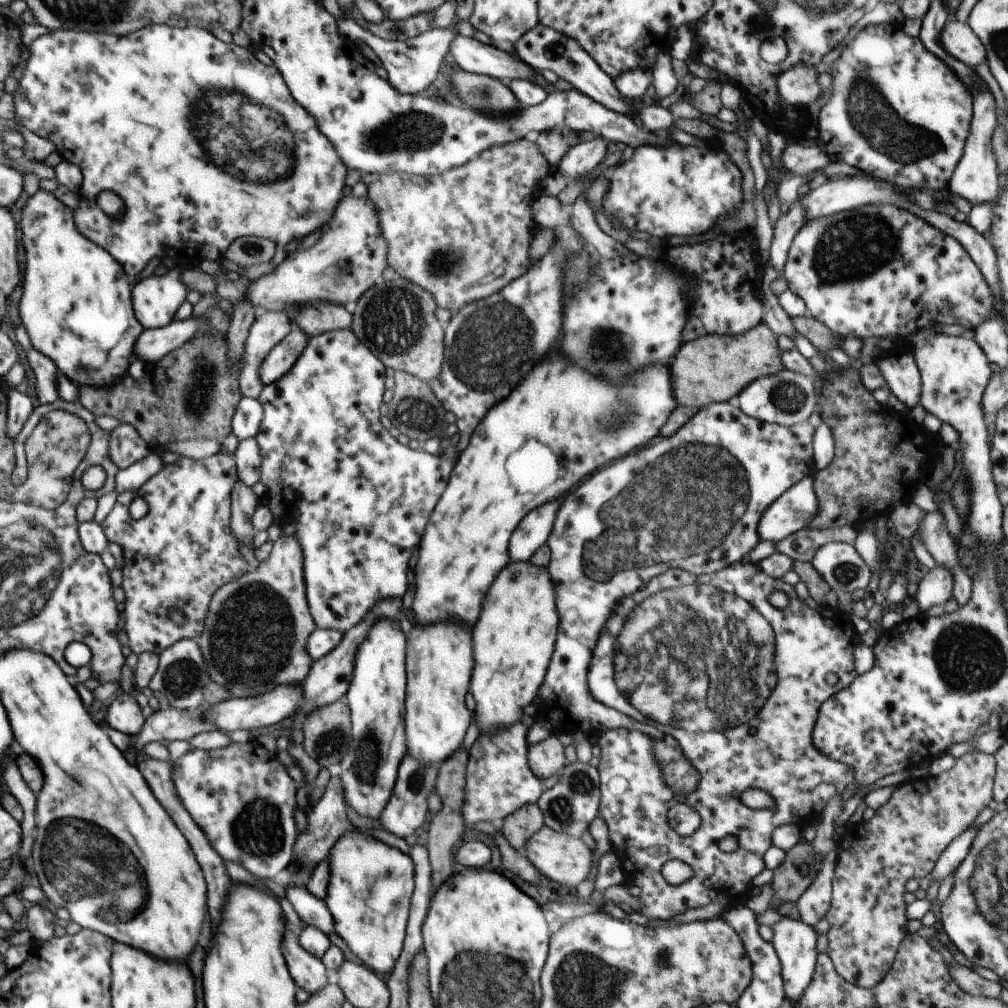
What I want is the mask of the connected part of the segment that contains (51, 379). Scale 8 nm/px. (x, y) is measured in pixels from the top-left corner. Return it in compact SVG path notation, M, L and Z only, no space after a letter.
M32 348L27 352L27 360L33 368L36 382L34 382L37 398L42 405L53 403L59 398L57 377L60 372L57 366L41 352Z

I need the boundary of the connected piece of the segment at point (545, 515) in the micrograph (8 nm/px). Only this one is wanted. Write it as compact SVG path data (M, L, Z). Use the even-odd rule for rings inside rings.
M558 502L544 504L532 510L510 538L510 560L528 562L531 556L548 540L558 512Z

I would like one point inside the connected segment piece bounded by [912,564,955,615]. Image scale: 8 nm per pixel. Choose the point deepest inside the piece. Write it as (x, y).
(936, 587)

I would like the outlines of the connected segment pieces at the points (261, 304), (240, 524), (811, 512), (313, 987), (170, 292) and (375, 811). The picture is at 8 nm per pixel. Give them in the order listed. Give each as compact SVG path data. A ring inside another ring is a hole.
M354 195L341 198L333 217L322 230L316 246L298 250L272 272L262 275L247 288L247 299L260 311L284 311L293 320L293 310L315 300L344 304L360 298L376 284L389 266L388 243L379 227L379 212L367 197Z
M236 484L231 492L231 529L239 540L239 544L246 544L254 548L252 540L256 532L252 524L252 515L259 504L258 496L250 487Z
M813 476L804 477L785 490L761 516L758 523L761 540L777 543L798 531L807 531L818 509Z
M285 918L282 950L289 973L298 987L303 988L309 995L313 995L328 984L326 967L319 958L306 952L300 946L292 932L288 930L287 924L288 920Z
M177 266L166 275L151 275L134 285L134 312L146 329L165 327L172 323L176 310L186 300L189 291L181 276L182 268Z
M383 617L371 625L367 639L359 646L355 656L354 672L344 700L351 710L351 748L344 755L341 783L345 800L360 816L380 818L386 803L393 795L397 770L407 751L404 715L407 674L406 642L407 637L400 630L399 623Z

